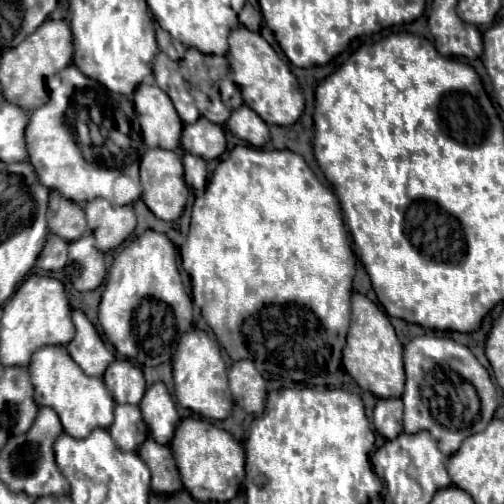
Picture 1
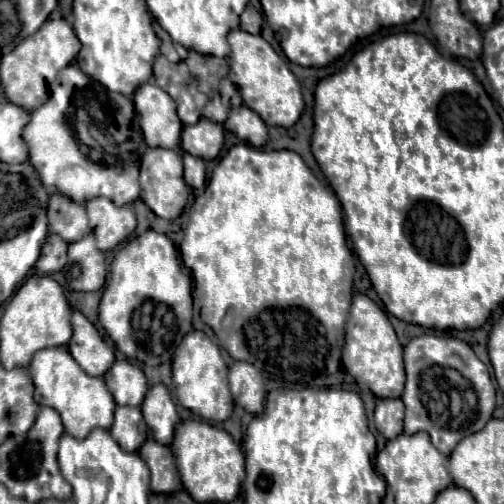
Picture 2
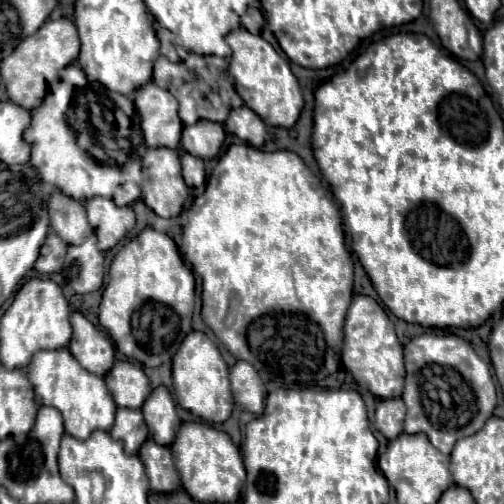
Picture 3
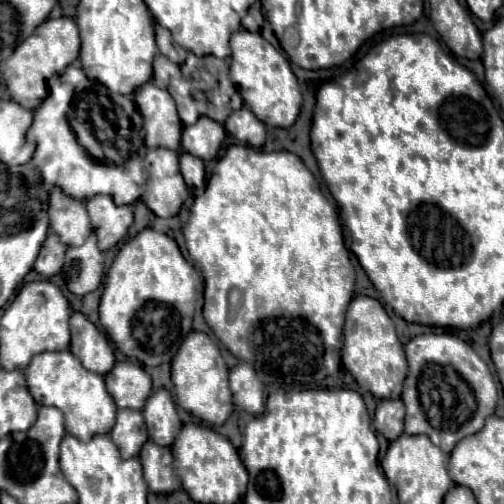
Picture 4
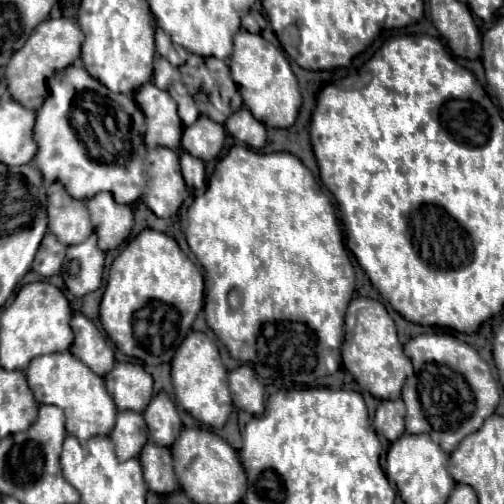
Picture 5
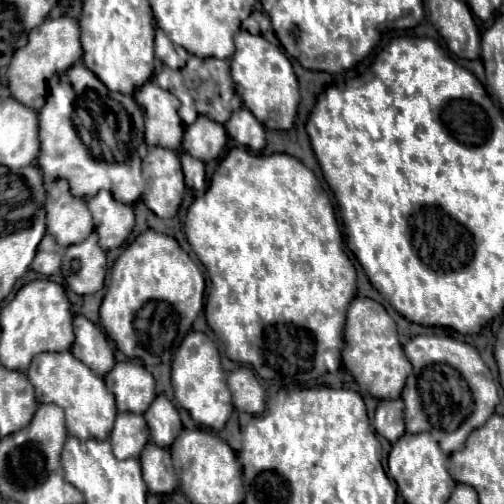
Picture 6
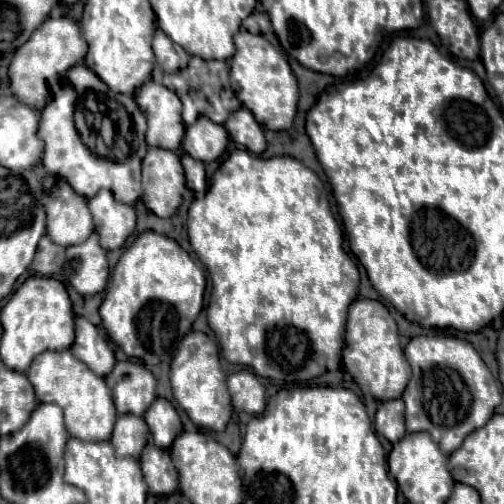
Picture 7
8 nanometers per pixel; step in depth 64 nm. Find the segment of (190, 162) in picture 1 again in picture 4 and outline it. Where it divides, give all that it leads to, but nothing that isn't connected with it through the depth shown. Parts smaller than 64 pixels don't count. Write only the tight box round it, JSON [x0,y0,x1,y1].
[180,152,206,192]

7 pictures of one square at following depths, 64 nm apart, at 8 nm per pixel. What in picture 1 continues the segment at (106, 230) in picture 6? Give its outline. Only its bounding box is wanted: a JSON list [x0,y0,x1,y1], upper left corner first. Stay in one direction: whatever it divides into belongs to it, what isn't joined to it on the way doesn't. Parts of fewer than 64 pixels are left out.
[85,199,136,252]

